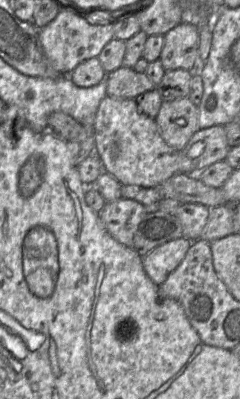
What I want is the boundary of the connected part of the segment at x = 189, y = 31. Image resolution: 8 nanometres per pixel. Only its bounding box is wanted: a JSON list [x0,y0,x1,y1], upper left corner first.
[160,21,199,71]

